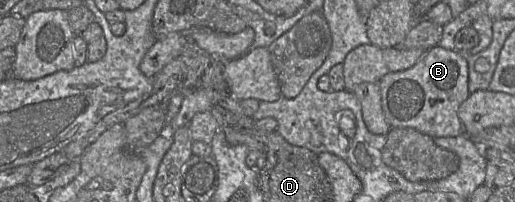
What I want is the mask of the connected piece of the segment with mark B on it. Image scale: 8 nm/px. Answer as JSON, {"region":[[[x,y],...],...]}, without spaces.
{"region":[[[437,45],[425,52],[412,67],[391,72],[379,81],[382,108],[389,125],[418,130],[432,138],[456,137],[464,134],[458,117],[460,105],[469,97],[468,62],[457,50]]]}

